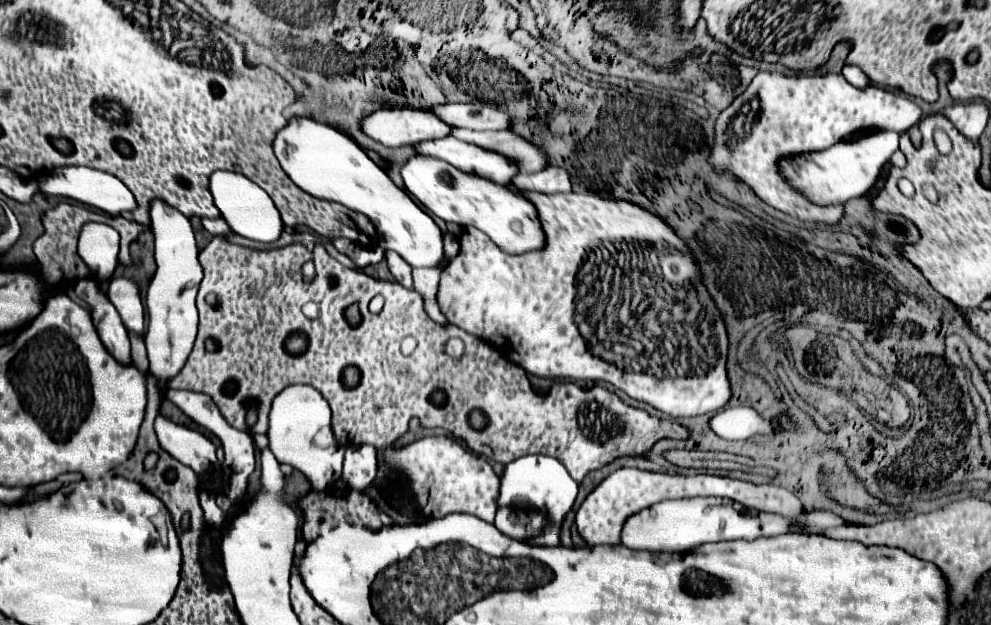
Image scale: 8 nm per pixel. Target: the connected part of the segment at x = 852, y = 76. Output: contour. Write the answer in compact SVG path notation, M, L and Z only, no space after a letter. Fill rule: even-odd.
M843 66L843 76L857 88L867 88L871 84L871 80L859 66Z

